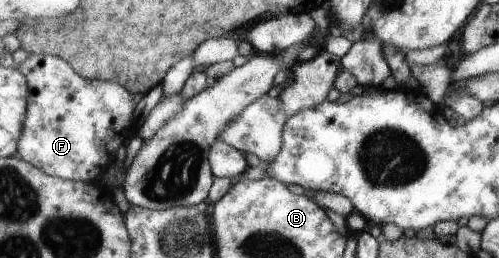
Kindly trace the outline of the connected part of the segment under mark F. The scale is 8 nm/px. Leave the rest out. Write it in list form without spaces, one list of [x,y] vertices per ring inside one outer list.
[[[31,53],[18,66],[19,72],[28,79],[29,96],[24,132],[20,136],[17,154],[21,160],[40,168],[49,176],[71,179],[81,182],[97,182],[101,174],[107,172],[107,166],[115,160],[115,148],[127,142],[125,134],[138,132],[141,123],[131,120],[135,110],[134,94],[128,89],[111,81],[85,79],[65,59],[55,55]]]

